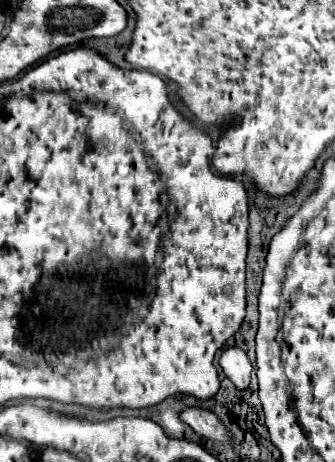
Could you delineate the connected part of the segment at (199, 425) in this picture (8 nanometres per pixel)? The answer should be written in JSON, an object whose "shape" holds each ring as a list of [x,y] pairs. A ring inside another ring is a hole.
{"shape":[[[188,407],[186,411],[180,413],[180,419],[184,423],[188,423],[204,439],[210,439],[210,441],[228,441],[230,439],[230,431],[226,429],[226,425],[222,425],[218,421],[218,417],[206,409]]]}

